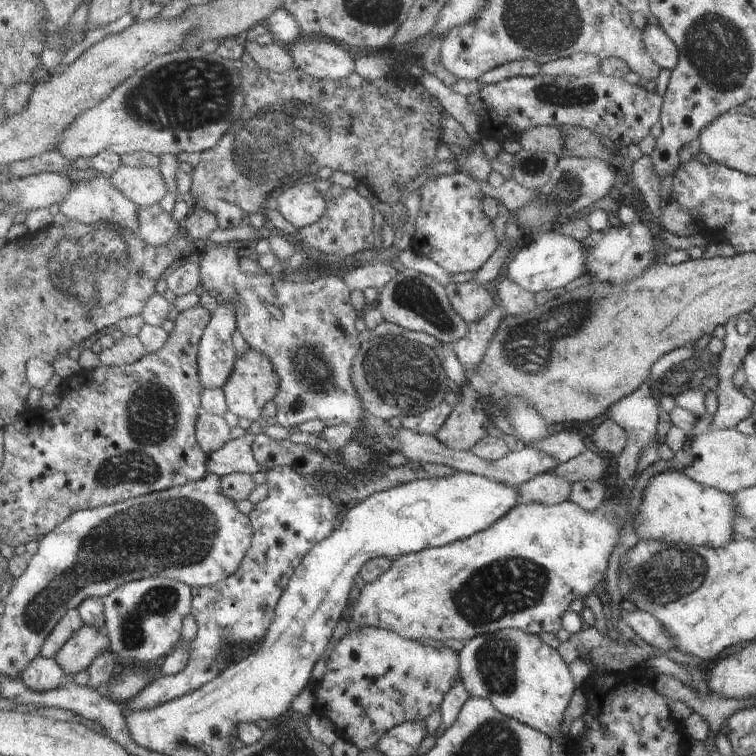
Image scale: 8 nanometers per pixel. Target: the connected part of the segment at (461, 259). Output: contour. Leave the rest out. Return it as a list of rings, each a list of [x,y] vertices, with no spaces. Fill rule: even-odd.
[[[471,174],[435,175],[421,187],[421,210],[412,220],[415,234],[409,248],[437,263],[447,273],[477,272],[489,262],[499,248],[492,218],[484,210],[487,195],[479,189]]]

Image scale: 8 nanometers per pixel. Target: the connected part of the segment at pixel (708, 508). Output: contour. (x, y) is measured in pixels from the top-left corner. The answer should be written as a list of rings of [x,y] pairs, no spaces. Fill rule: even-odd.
[[[667,469],[651,476],[643,494],[634,523],[639,541],[661,540],[669,544],[683,542],[686,545],[717,549],[735,539],[733,498],[720,490],[693,482],[693,478],[687,478],[681,470]]]

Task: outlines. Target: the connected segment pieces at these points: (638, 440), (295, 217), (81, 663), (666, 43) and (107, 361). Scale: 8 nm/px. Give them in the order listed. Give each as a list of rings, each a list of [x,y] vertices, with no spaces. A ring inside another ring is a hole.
[[[649,378],[647,382],[643,382],[641,388],[637,388],[637,392],[629,394],[629,396],[622,398],[615,405],[611,406],[607,410],[607,416],[605,419],[611,419],[617,424],[621,425],[621,428],[625,432],[629,432],[629,440],[627,440],[627,448],[623,450],[617,459],[617,482],[618,486],[623,490],[625,487],[630,487],[631,478],[633,478],[635,472],[637,472],[637,464],[639,464],[639,456],[651,446],[651,442],[657,438],[657,412],[659,409],[658,399],[653,392],[653,383],[659,382]]]
[[[310,181],[286,187],[275,197],[278,201],[279,213],[297,229],[321,222],[327,212],[325,196]]]
[[[85,626],[81,627],[81,630],[75,634],[75,636],[57,653],[55,658],[57,662],[63,667],[63,670],[69,674],[69,676],[75,676],[76,674],[88,670],[91,668],[95,658],[99,657],[103,652],[111,649],[111,641],[107,632],[101,632],[97,626]]]
[[[646,25],[643,28],[643,42],[645,42],[648,53],[652,54],[663,70],[671,71],[676,66],[677,47],[660,27]]]
[[[123,336],[121,339],[114,341],[112,347],[102,349],[99,358],[105,365],[118,367],[136,363],[147,353],[147,348],[139,340],[139,337]]]

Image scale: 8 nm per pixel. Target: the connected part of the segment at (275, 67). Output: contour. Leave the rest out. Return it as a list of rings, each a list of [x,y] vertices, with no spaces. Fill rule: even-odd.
[[[256,41],[245,42],[245,52],[251,56],[252,63],[261,69],[267,69],[279,74],[289,72],[291,68],[296,68],[293,55],[289,54],[287,47],[274,41],[270,45],[258,44]]]

